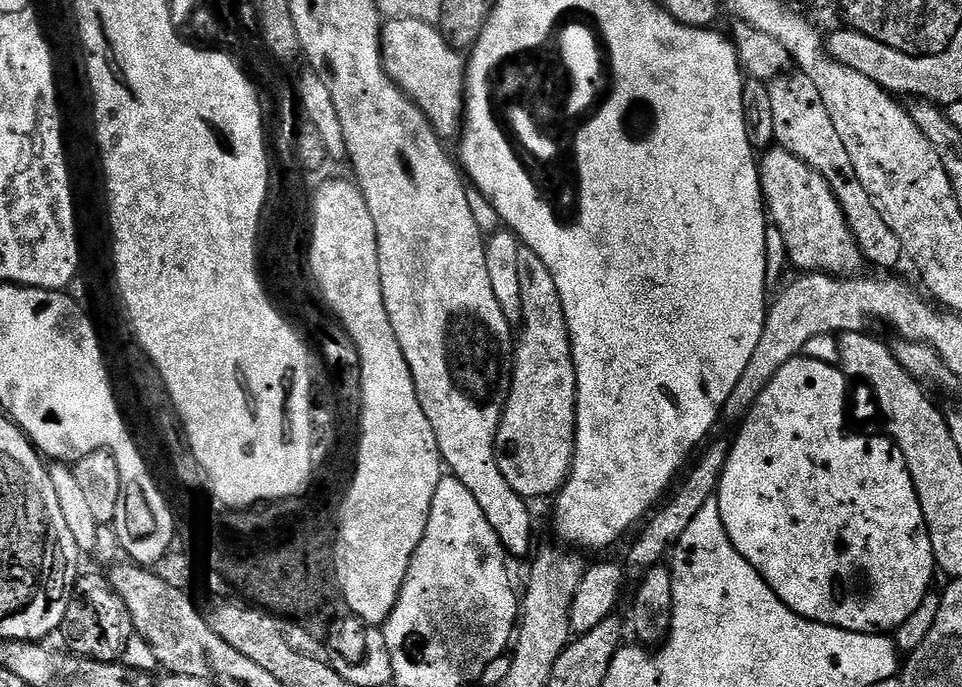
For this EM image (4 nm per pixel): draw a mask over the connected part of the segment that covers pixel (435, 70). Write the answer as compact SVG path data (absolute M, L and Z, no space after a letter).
M390 20L380 33L380 52L391 80L422 110L441 141L455 141L464 122L466 60L444 40L439 27L417 20Z

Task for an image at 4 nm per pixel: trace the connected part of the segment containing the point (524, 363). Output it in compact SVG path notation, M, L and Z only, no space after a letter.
M523 246L518 250L518 271L522 285L522 318L518 325L518 339L514 344L512 389L504 407L504 417L500 428L496 431L496 465L498 470L502 470L502 478L506 478L506 482L510 482L510 486L514 486L514 490L519 496L529 502L535 502L539 496L555 497L556 493L564 487L564 483L568 481L568 475L572 473L572 463L576 457L576 367L572 357L572 336L568 333L562 298L558 298L558 286L554 286L554 274L550 274L550 270L546 270L546 262L542 262L542 258L538 258L538 254L534 254L534 250Z

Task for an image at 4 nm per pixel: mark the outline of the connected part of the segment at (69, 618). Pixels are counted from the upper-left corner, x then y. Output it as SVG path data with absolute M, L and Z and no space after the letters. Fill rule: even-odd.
M81 575L76 581L72 601L62 625L62 637L68 643L67 651L86 660L114 664L126 650L129 635L128 611L125 610L120 595L113 590L109 577Z

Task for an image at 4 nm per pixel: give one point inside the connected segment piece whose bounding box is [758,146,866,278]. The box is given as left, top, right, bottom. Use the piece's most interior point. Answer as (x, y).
(799, 202)

